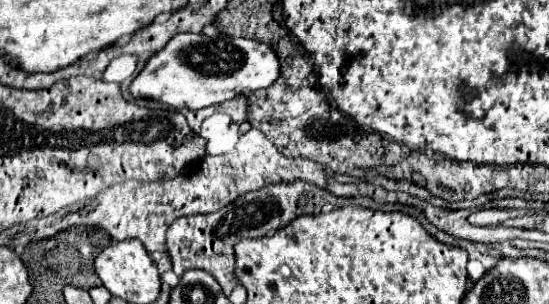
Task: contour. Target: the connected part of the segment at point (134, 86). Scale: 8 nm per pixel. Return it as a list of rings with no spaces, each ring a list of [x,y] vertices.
[[[178,33],[146,61],[144,69],[130,83],[130,95],[156,99],[176,109],[202,109],[234,99],[234,95],[268,89],[278,75],[280,63],[276,53],[260,41],[228,35],[212,39],[196,33]]]

